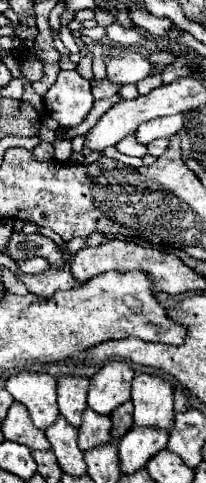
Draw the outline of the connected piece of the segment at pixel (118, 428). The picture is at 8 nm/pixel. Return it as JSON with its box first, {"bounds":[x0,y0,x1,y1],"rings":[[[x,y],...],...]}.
{"bounds":[110,402,134,440],"rings":[[[124,402],[122,406],[118,406],[112,414],[110,414],[110,420],[112,420],[112,430],[110,430],[110,436],[114,440],[120,440],[132,426],[134,426],[134,420],[132,420],[132,412],[134,412],[134,406],[132,402]]]}

